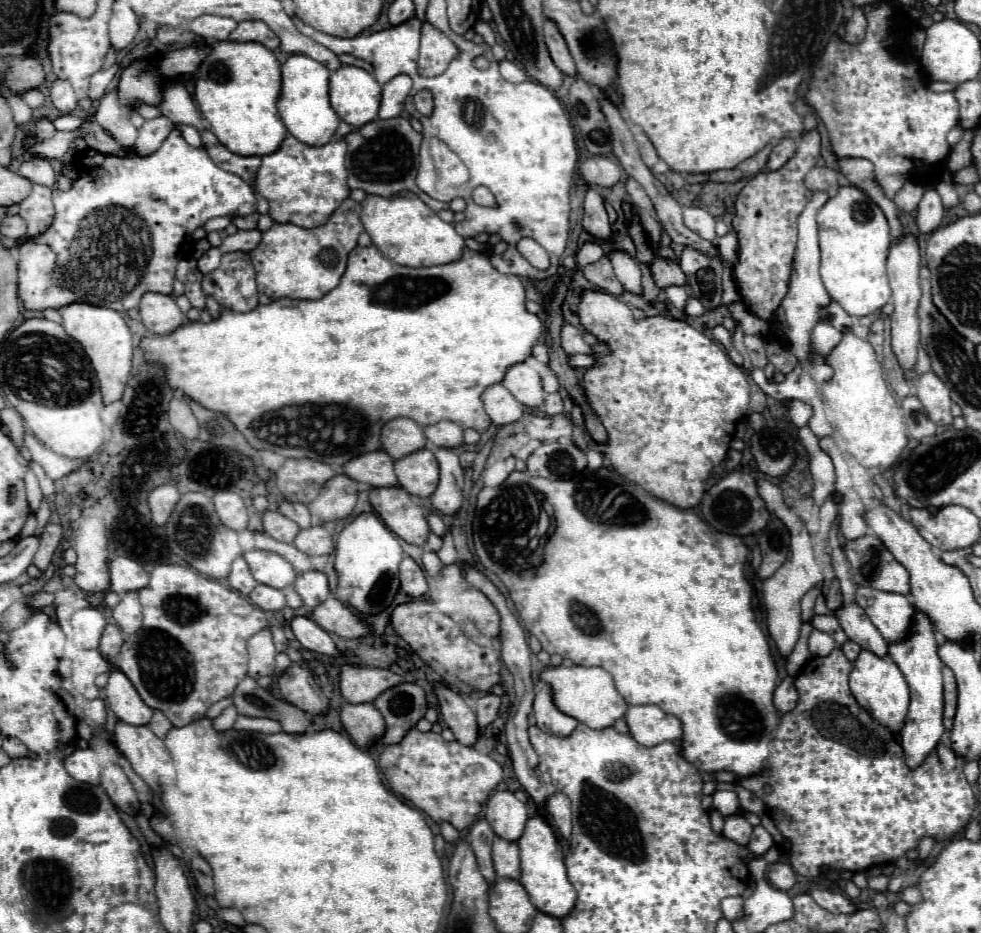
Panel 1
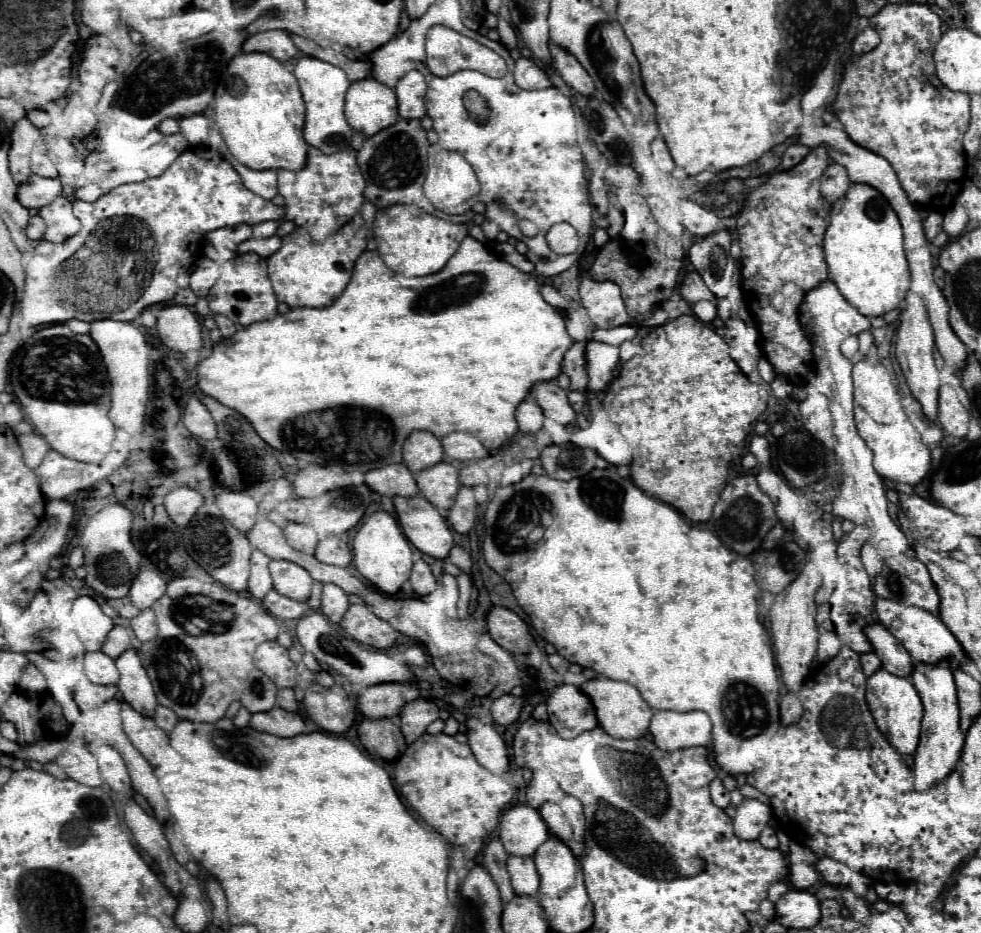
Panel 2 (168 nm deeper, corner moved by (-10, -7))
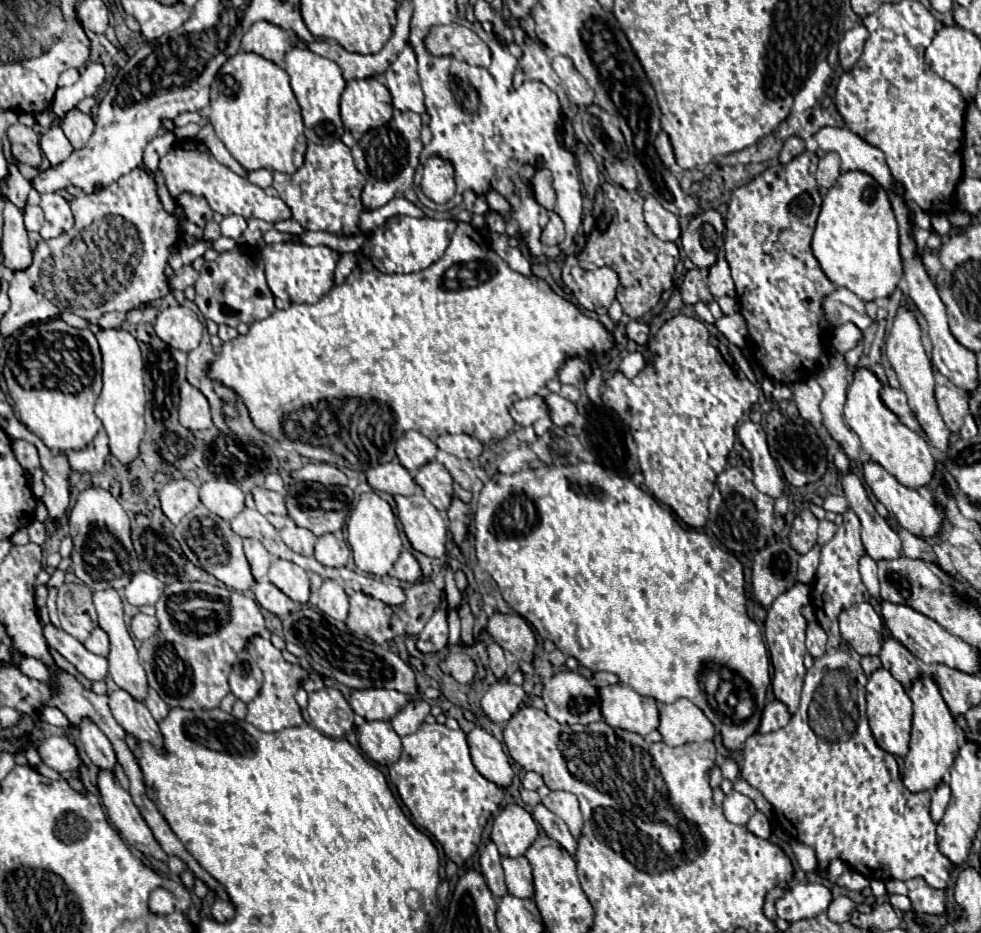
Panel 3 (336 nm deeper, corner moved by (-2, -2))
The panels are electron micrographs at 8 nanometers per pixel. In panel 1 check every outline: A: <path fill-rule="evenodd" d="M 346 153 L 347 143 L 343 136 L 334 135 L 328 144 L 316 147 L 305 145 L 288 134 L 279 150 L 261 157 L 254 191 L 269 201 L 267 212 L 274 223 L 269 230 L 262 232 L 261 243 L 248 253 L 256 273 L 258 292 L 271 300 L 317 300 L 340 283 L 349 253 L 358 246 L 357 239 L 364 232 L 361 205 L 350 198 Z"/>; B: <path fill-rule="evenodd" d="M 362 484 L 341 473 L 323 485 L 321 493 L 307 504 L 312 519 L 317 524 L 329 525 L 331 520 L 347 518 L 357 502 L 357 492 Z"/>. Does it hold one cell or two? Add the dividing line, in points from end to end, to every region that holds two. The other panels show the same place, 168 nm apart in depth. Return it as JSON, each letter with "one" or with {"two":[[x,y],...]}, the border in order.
{"A":{"two":[[349,197],[330,214],[324,223],[315,227],[301,227],[289,221],[274,222]]},"B":"one"}

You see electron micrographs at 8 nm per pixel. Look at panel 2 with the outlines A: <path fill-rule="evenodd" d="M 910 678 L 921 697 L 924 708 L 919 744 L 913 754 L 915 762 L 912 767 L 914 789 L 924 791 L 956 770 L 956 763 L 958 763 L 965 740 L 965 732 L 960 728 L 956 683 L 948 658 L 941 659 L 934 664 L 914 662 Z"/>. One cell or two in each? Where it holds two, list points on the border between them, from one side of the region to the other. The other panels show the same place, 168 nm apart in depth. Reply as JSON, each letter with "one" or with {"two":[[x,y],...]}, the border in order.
{"A":"one"}

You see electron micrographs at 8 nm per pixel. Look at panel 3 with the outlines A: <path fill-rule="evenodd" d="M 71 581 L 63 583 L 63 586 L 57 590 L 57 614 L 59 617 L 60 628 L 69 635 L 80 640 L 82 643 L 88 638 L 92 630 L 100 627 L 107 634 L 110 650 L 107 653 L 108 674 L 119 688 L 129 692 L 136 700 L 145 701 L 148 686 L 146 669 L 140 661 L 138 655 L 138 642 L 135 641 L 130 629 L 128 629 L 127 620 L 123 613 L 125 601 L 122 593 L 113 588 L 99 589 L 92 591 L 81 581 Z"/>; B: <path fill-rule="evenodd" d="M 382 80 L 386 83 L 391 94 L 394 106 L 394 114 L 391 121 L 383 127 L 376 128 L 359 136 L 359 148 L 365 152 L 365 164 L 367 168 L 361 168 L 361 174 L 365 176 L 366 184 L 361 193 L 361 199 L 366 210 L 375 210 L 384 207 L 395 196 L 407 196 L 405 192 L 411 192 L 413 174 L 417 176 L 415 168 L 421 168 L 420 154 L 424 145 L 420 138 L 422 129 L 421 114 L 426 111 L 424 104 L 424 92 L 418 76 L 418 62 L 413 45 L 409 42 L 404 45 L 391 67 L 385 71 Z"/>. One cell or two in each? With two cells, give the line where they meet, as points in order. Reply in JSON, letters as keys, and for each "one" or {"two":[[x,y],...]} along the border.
{"A":{"two":[[92,591],[91,600],[94,605],[98,626]]},"B":{"two":[[394,109],[396,108],[400,111],[410,110],[420,114]]}}

